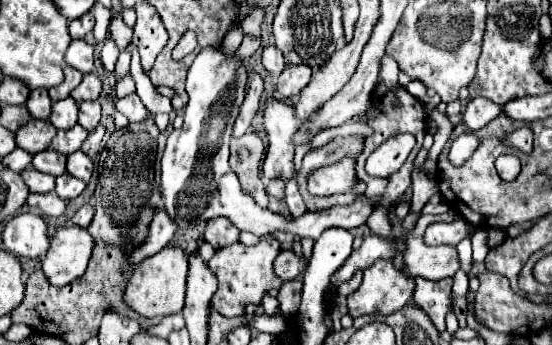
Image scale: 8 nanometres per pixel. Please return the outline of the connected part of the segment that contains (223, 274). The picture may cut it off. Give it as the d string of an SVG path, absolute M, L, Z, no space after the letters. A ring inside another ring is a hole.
M265 236L257 246L245 246L245 244L237 242L237 244L219 248L215 252L215 256L209 260L209 268L213 270L213 274L219 280L219 288L217 288L215 296L211 298L211 308L227 318L241 316L241 314L245 314L247 304L259 304L267 290L279 288L283 282L273 272L273 262L279 256L279 252L281 252L281 248L279 248L279 242L275 240L275 236Z

